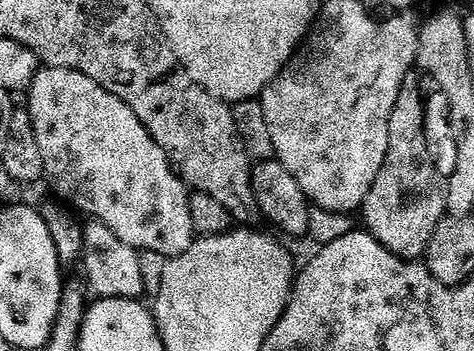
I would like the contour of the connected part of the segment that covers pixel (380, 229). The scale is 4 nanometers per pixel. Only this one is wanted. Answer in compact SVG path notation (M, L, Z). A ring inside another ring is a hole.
M419 74L406 77L402 89L398 93L398 101L394 101L394 113L390 113L390 145L386 149L386 161L382 161L382 169L370 189L362 208L363 226L390 253L400 259L420 261L425 258L425 251L430 245L431 237L439 223L446 216L444 191L438 182L434 164L430 161L429 150L426 149L426 113L424 112L426 95L420 92Z

